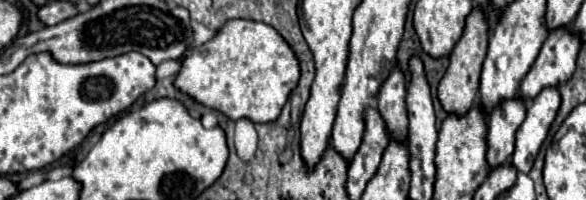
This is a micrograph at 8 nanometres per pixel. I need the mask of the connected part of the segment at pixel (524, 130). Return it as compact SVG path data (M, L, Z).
M549 86L547 90L541 90L529 102L527 118L515 132L515 152L511 156L511 162L519 172L529 174L535 156L557 116L559 106L561 106L561 94L557 86Z

